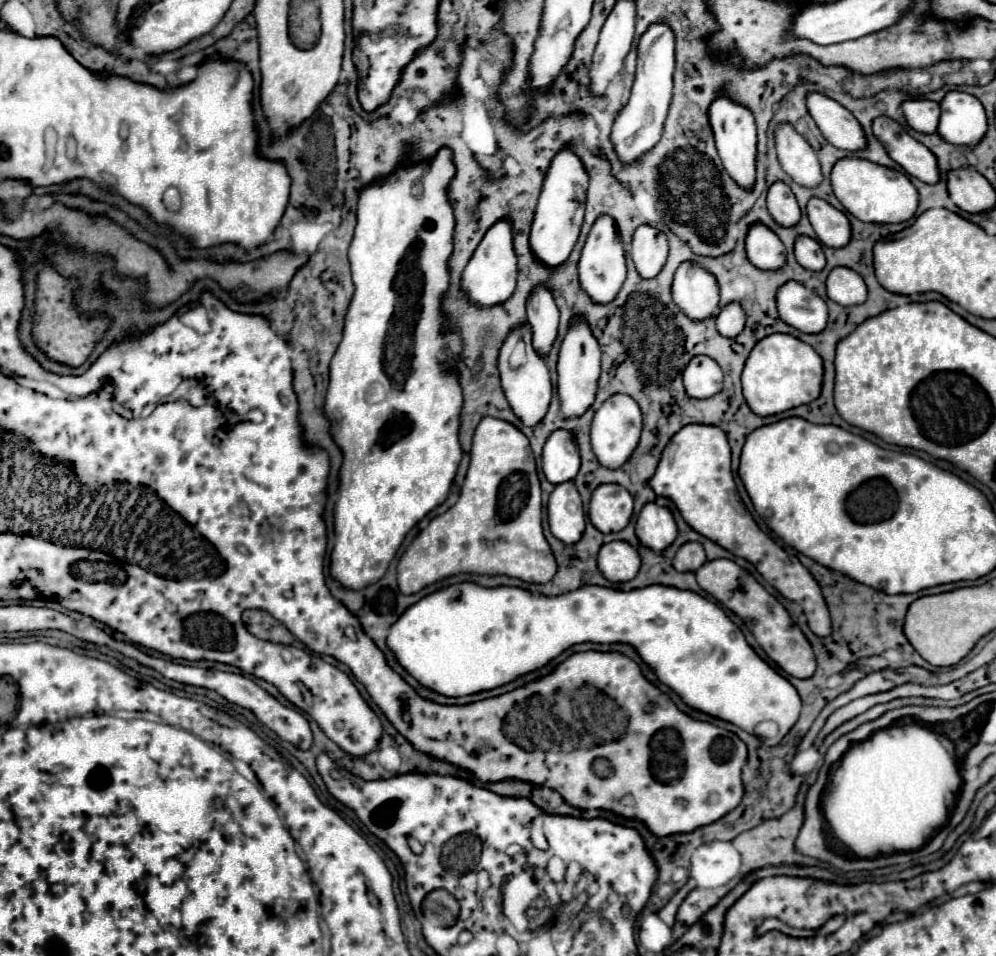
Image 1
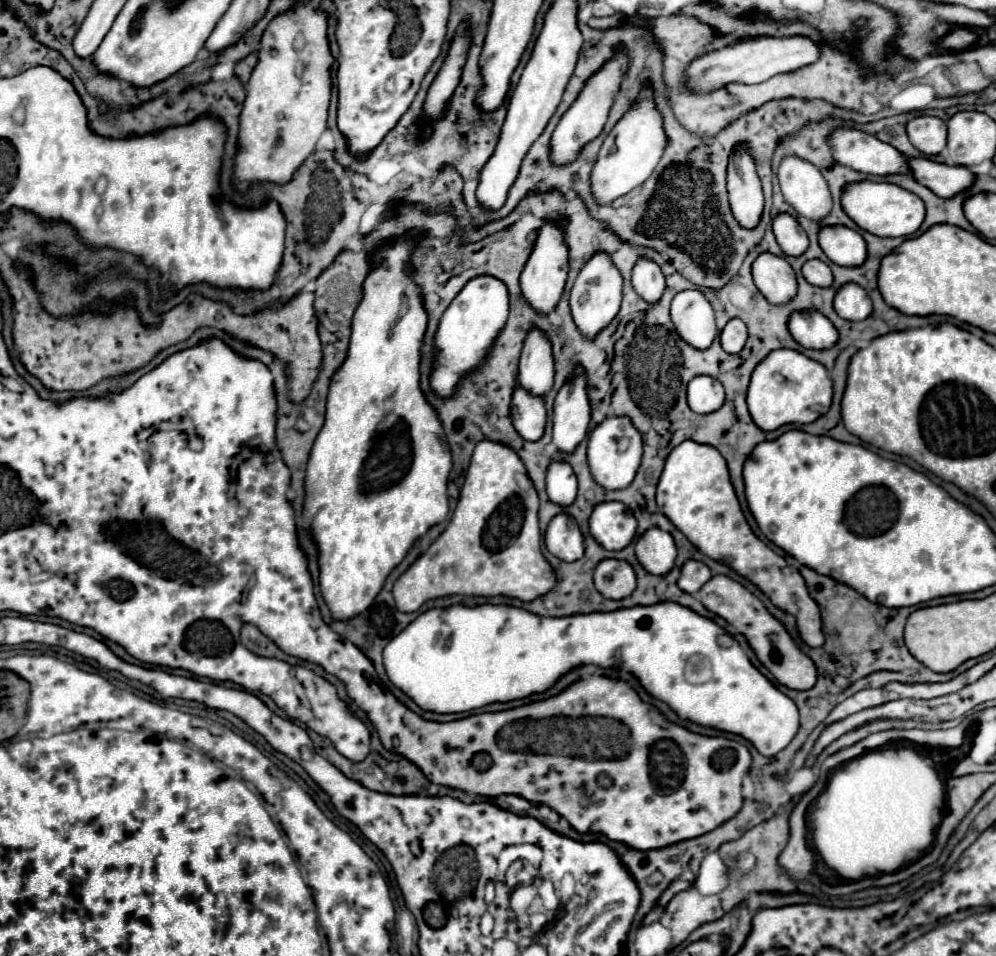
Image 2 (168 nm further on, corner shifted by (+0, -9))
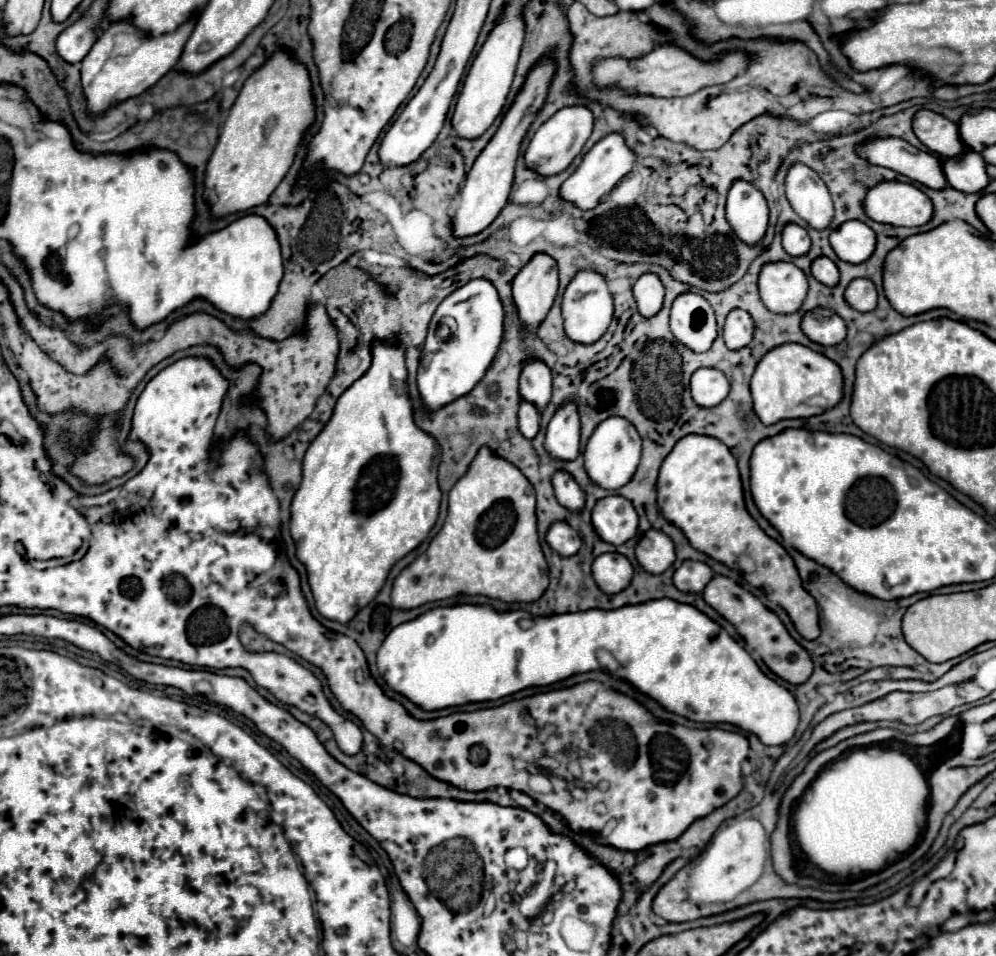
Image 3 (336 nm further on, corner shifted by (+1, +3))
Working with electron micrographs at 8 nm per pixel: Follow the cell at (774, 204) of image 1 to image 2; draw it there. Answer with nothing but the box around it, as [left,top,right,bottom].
[773,213,809,255]

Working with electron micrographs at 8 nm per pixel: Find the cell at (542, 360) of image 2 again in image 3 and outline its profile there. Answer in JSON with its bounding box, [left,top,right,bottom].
[520,361,552,411]

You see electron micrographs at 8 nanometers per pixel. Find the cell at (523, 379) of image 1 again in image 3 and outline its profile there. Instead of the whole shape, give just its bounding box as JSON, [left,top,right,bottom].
[518,401,540,439]

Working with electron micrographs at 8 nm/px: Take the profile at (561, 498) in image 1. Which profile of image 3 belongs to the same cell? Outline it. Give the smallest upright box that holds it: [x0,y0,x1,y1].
[546,523,580,557]

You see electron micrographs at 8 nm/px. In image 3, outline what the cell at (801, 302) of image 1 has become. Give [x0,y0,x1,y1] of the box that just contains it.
[802,309,846,347]

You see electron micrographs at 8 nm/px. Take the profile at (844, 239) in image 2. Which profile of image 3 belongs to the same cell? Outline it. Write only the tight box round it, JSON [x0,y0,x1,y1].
[830,221,876,265]

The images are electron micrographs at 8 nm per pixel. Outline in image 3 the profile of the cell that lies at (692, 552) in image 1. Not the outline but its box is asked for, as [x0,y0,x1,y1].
[674,561,714,595]

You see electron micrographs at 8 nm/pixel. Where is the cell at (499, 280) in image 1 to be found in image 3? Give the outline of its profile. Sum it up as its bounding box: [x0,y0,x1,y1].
[416,279,504,415]

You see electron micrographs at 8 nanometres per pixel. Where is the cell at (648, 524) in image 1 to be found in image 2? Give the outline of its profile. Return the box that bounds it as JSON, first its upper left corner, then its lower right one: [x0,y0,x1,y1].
[635,527,677,575]

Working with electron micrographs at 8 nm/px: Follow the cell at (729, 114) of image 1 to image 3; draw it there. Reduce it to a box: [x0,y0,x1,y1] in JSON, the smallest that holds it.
[726,181,768,245]

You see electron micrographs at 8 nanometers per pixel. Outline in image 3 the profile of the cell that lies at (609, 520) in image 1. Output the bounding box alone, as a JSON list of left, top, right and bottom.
[592,495,638,547]

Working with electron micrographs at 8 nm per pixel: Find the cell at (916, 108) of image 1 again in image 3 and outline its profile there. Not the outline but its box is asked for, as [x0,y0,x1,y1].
[914,109,972,159]

